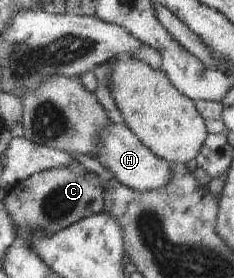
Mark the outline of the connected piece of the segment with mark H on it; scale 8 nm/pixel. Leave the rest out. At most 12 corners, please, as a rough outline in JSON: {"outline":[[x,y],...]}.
{"outline":[[126,124],[100,132],[96,158],[141,192],[175,178],[173,164]]}

